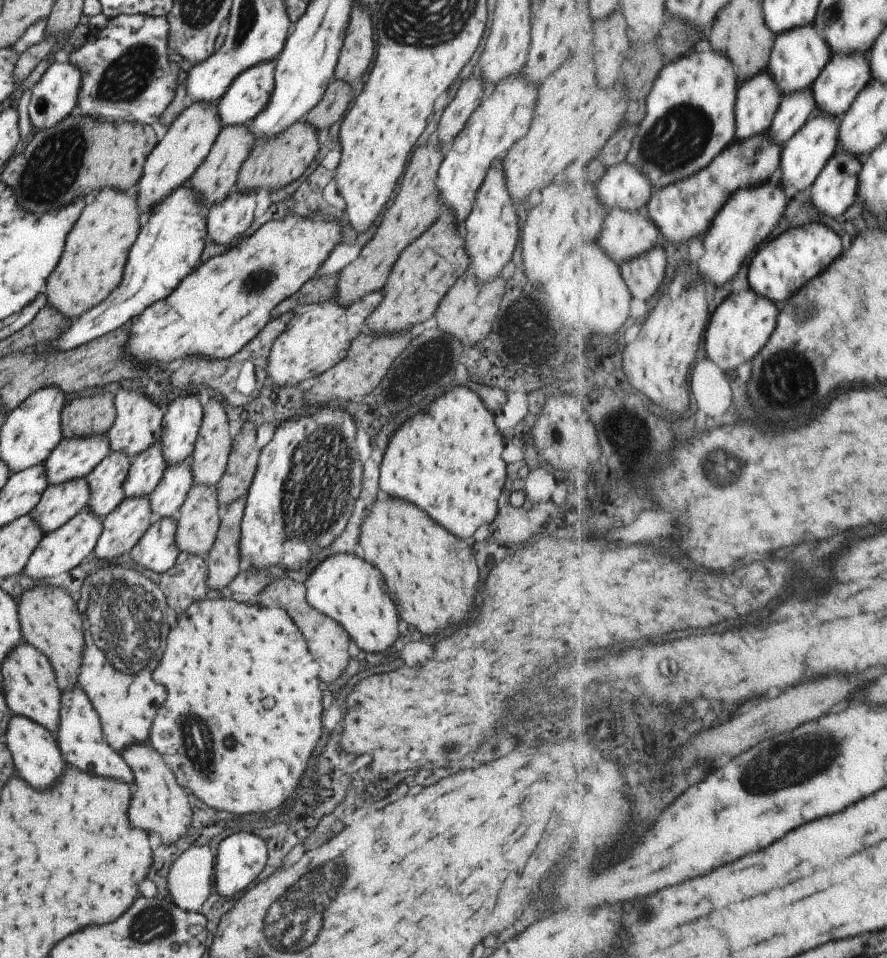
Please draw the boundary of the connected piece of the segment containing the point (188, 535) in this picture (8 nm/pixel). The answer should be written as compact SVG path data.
M192 484L176 516L174 541L179 552L205 556L216 537L220 514L215 485Z

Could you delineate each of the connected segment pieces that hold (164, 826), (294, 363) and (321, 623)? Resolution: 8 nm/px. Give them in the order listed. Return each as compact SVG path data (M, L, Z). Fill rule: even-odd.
M145 742L131 743L123 747L119 753L133 774L131 790L135 786L135 792L127 808L127 818L131 826L155 832L165 846L174 843L188 829L187 824L191 820L192 812L187 801L188 791L176 781L171 769L163 762L163 757L151 745Z
M376 290L366 294L362 299L356 300L347 306L341 306L335 300L325 301L323 303L309 303L298 308L294 312L290 324L281 334L273 341L269 351L267 381L275 383L277 386L293 386L299 384L306 378L320 375L328 368L335 366L342 358L346 357L351 343L359 333L365 332L365 322L367 316L375 310L375 307L381 302L382 292Z
M274 578L271 584L267 584L257 598L263 606L271 606L271 608L283 608L289 618L295 622L295 626L299 628L299 632L303 634L311 656L315 658L315 662L319 664L319 680L323 682L333 682L343 668L349 662L349 654L347 654L347 644L349 644L348 634L343 630L339 623L336 623L331 618L319 614L318 610L313 610L306 601L306 590L304 583L295 582L292 578Z

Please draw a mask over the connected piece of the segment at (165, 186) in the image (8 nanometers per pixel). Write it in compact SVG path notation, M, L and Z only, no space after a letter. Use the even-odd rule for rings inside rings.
M194 102L175 117L165 136L156 142L143 162L135 194L135 202L142 215L148 215L157 202L167 198L167 194L171 194L175 188L188 183L207 156L219 130L219 116L215 103Z

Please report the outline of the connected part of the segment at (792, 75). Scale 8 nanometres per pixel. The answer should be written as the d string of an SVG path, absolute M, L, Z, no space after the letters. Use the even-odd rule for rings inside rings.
M814 24L795 28L778 36L767 70L774 76L784 96L813 87L835 56L829 42L819 35Z

